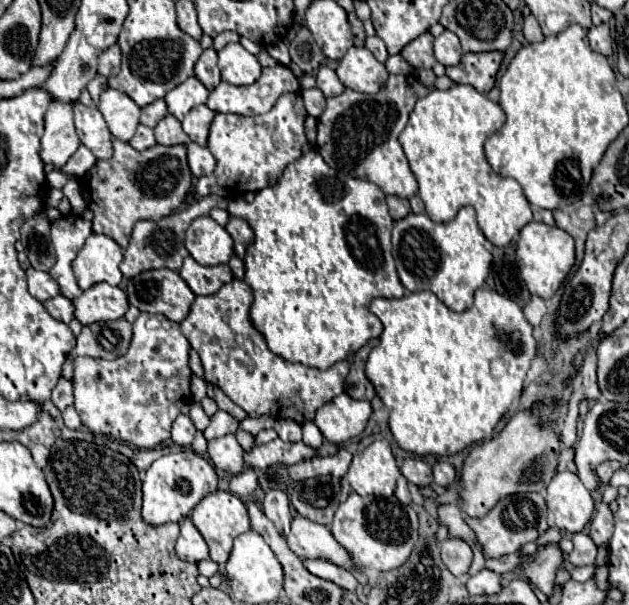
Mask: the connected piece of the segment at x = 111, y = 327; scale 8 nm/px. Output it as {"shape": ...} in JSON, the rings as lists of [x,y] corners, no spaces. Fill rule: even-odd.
{"shape":[[[122,317],[116,321],[96,323],[94,327],[82,327],[76,347],[68,353],[68,361],[62,367],[62,377],[70,379],[76,357],[116,359],[122,357],[132,341],[132,325]]]}

